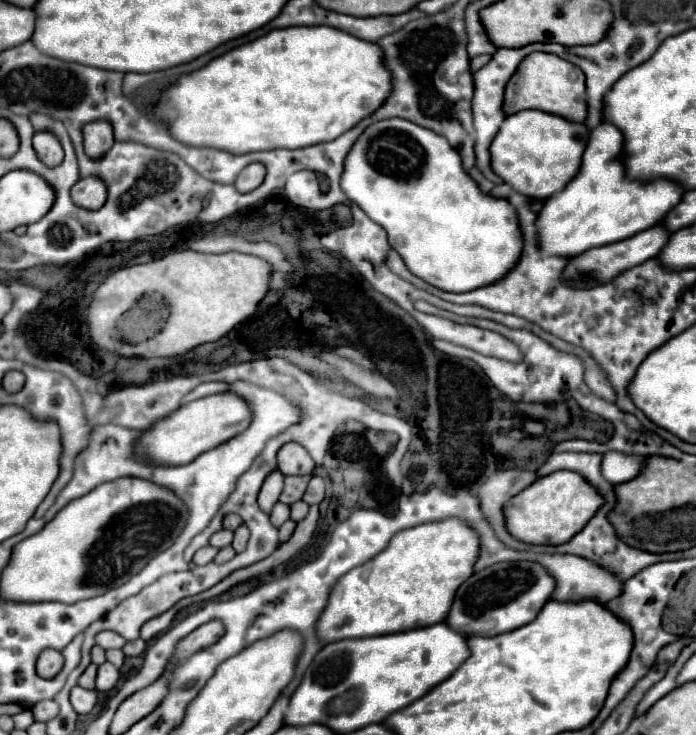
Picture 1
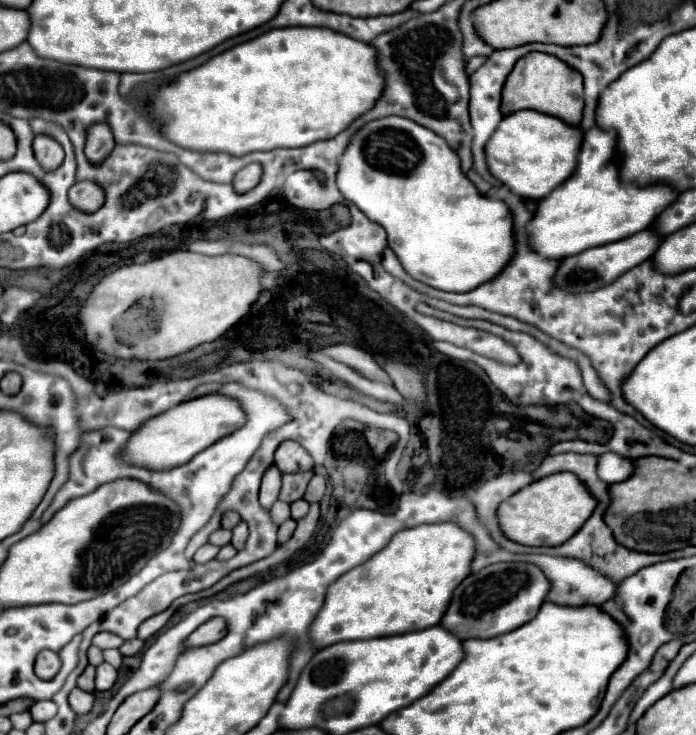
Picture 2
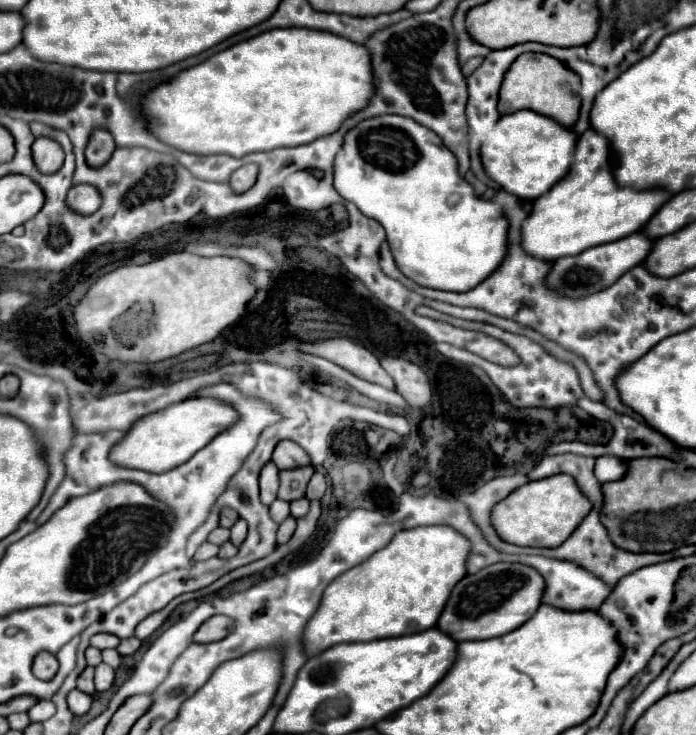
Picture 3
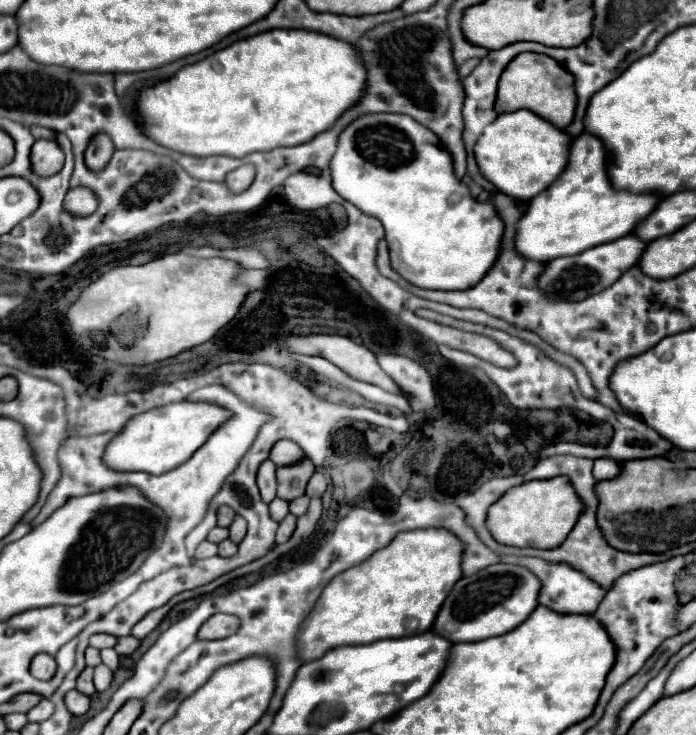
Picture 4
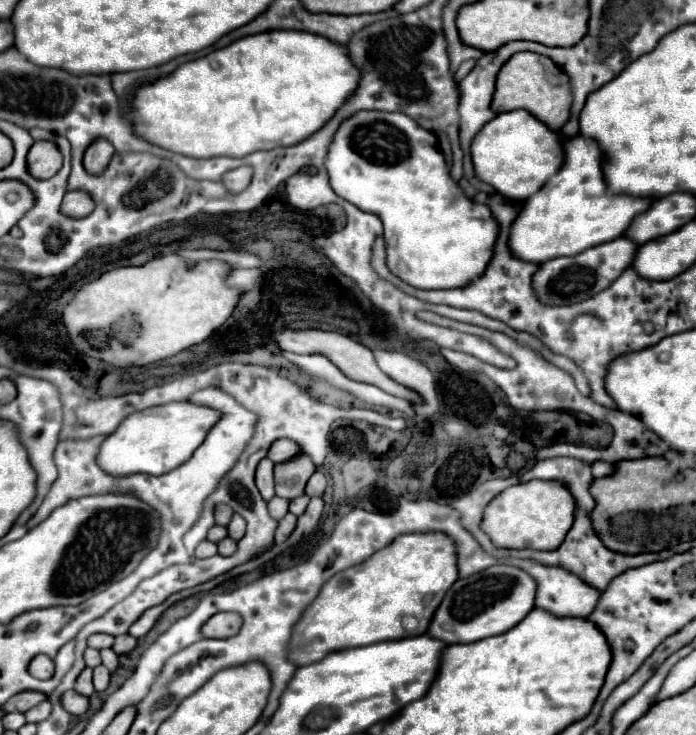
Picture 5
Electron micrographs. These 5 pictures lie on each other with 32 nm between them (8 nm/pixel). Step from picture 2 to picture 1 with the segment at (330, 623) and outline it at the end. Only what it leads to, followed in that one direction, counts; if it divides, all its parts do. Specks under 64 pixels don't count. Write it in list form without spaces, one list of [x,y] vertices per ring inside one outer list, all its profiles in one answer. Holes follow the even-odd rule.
[[[454,516],[438,520],[438,522],[426,522],[426,524],[398,532],[390,540],[386,550],[382,550],[372,560],[368,560],[364,566],[350,570],[338,580],[338,584],[332,588],[330,602],[316,624],[318,638],[324,642],[334,642],[334,640],[344,640],[344,638],[396,634],[396,632],[404,632],[406,628],[412,630],[412,628],[444,622],[454,602],[456,590],[472,576],[478,554],[480,554],[478,532],[474,532],[474,528],[466,524],[466,520],[460,520]]]

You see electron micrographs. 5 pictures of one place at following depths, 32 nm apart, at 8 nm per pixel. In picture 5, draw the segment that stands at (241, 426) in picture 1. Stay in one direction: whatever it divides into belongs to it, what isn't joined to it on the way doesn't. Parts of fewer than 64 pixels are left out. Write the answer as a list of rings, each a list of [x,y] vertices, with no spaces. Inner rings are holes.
[[[170,402],[146,408],[128,416],[124,424],[120,424],[120,428],[106,438],[98,454],[98,464],[112,476],[128,476],[136,472],[160,476],[184,464],[220,418],[222,414],[218,410],[192,402]]]

